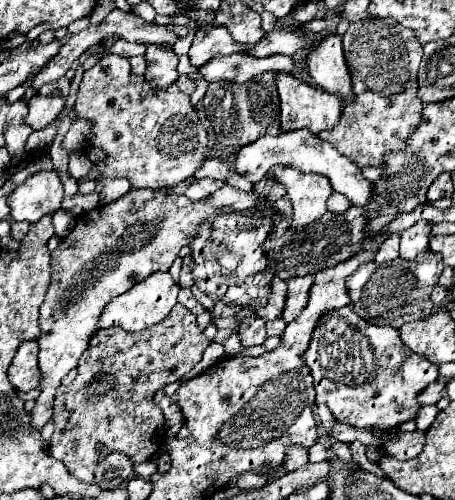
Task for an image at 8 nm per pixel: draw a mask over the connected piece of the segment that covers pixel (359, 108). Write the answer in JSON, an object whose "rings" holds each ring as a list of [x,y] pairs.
{"rings":[[[368,17],[356,23],[350,23],[350,77],[354,95],[342,103],[342,117],[334,129],[322,131],[318,137],[332,143],[342,155],[350,157],[358,167],[384,165],[384,155],[390,151],[402,151],[412,129],[420,121],[422,101],[416,97],[416,71],[422,59],[422,45],[414,37],[412,29],[398,25],[394,19],[376,19]]]}

